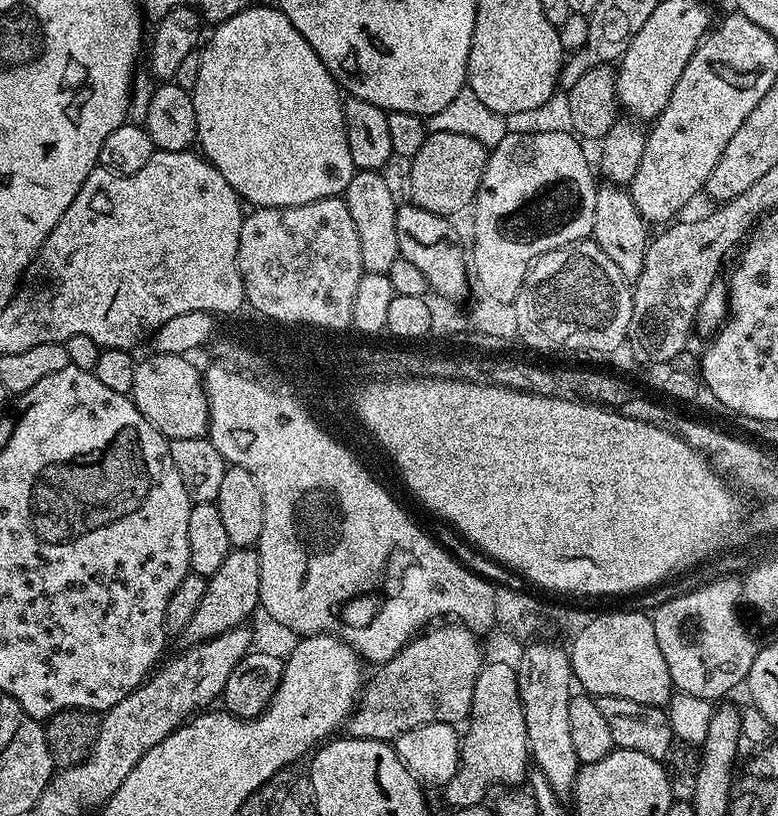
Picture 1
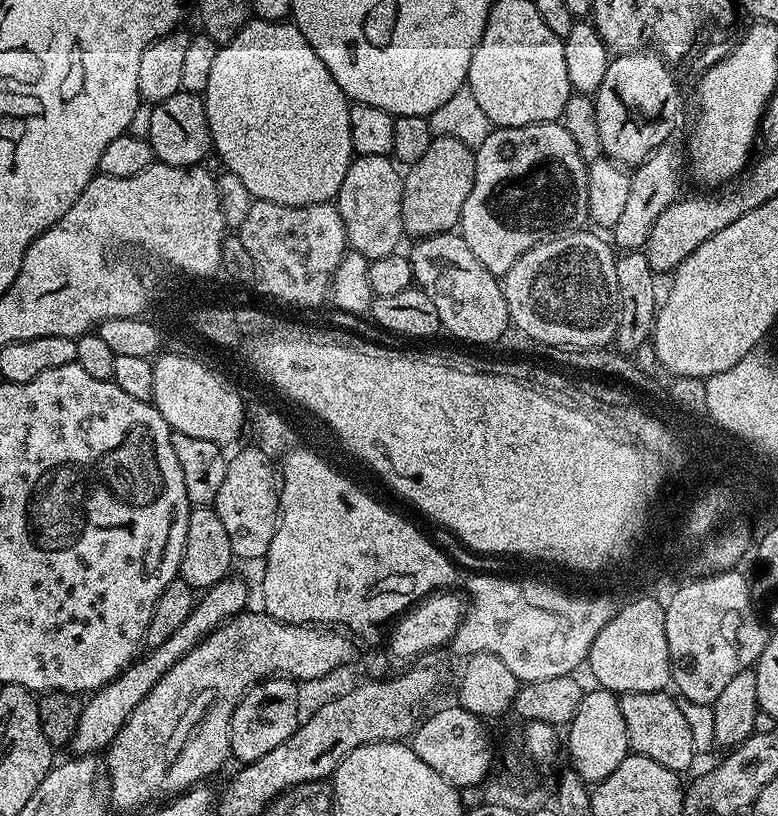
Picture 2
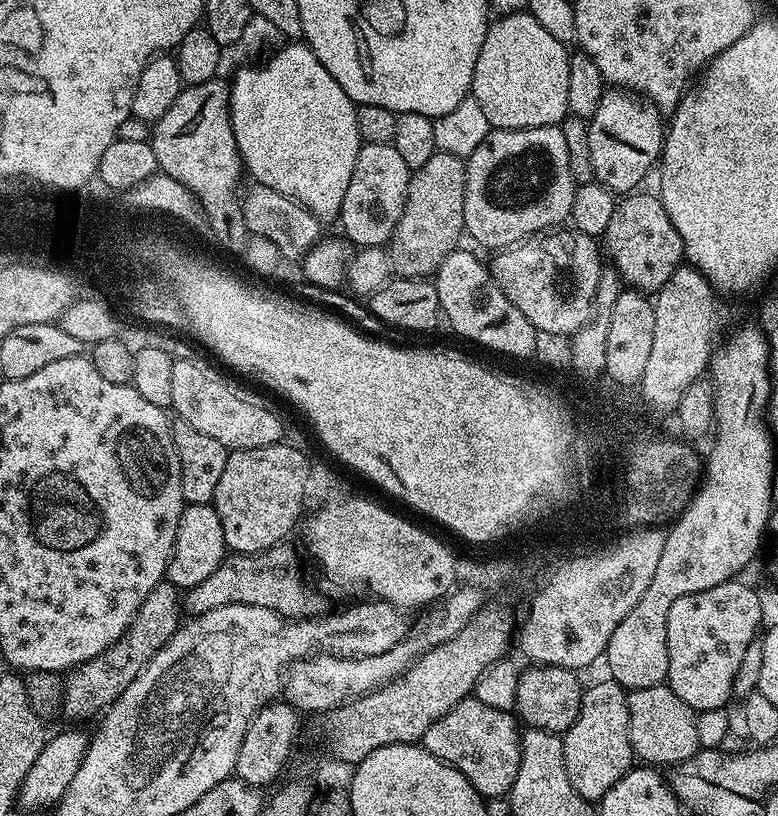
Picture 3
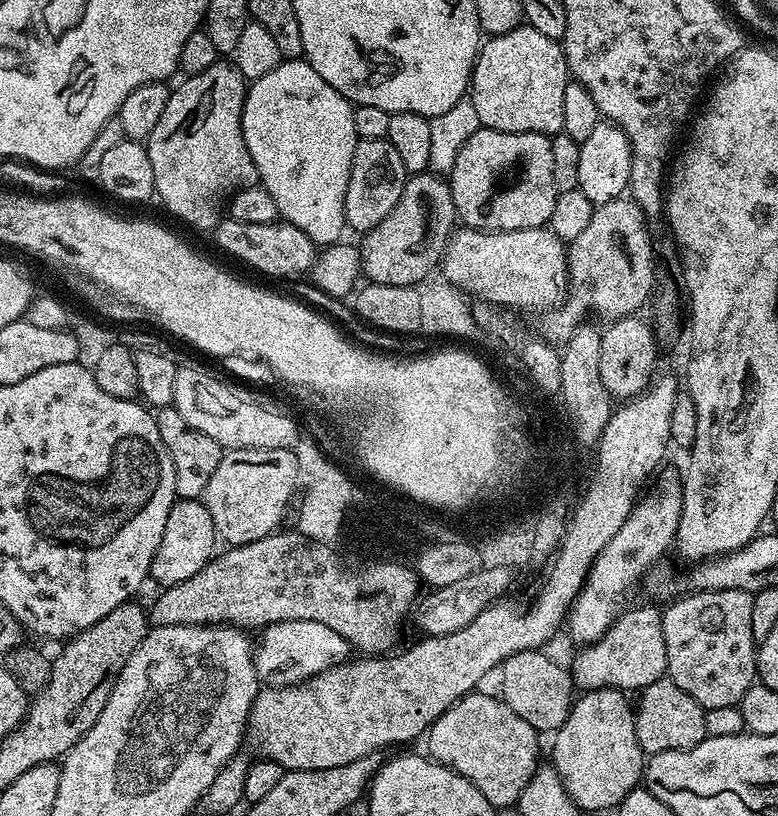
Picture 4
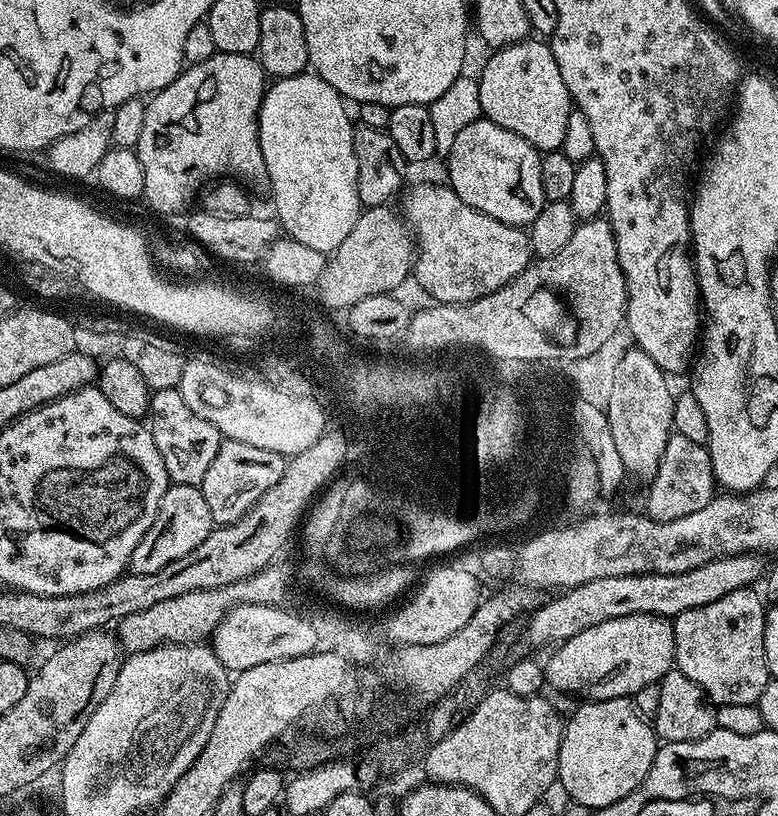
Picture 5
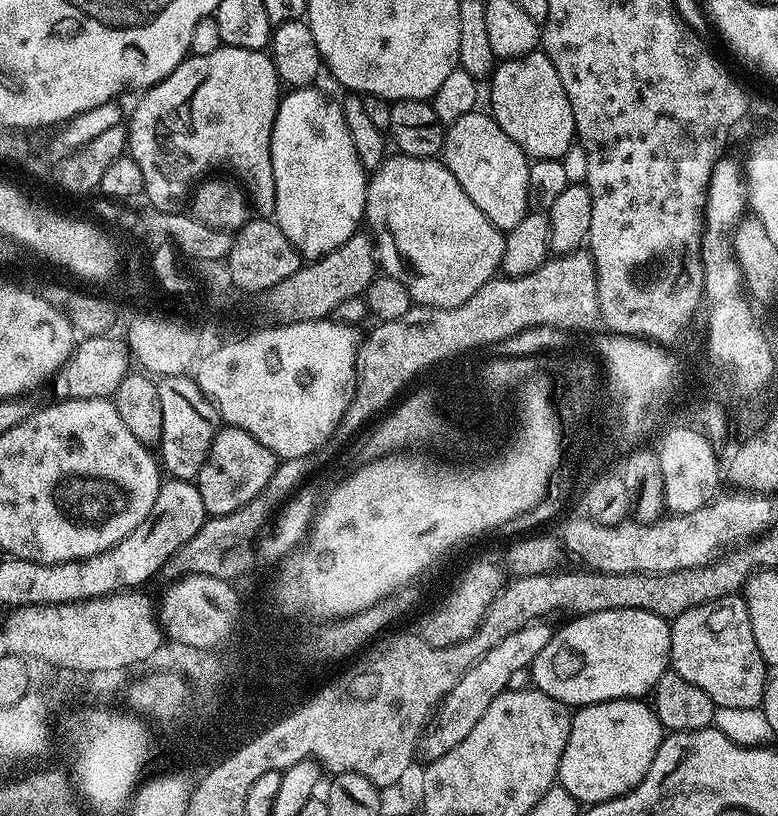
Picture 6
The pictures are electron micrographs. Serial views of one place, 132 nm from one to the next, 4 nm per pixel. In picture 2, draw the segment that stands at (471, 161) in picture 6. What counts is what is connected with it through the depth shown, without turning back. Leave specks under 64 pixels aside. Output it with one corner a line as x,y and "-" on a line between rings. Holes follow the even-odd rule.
553,122
551,124
527,124
521,128
496,128
492,130
480,148
475,149
476,154
476,173
474,174
474,186
470,190
470,198
466,198
466,206
462,206
462,214
458,225
459,235
463,236
466,246
474,250
474,258
490,270
490,274
497,278
503,277
505,272
526,254
535,244
542,240
549,239
553,234
561,230
571,229
573,226
580,226
588,220
588,165
578,154
578,146
574,146
574,138
566,134
563,123

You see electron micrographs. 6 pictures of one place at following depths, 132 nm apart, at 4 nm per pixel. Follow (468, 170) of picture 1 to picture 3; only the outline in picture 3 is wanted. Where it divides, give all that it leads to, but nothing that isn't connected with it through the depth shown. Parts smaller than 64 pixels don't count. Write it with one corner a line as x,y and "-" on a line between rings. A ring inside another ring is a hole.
436,151
426,166
415,169
408,181
408,197
398,226
386,245
392,271
400,278
428,278
457,247
464,231
465,161
454,154

